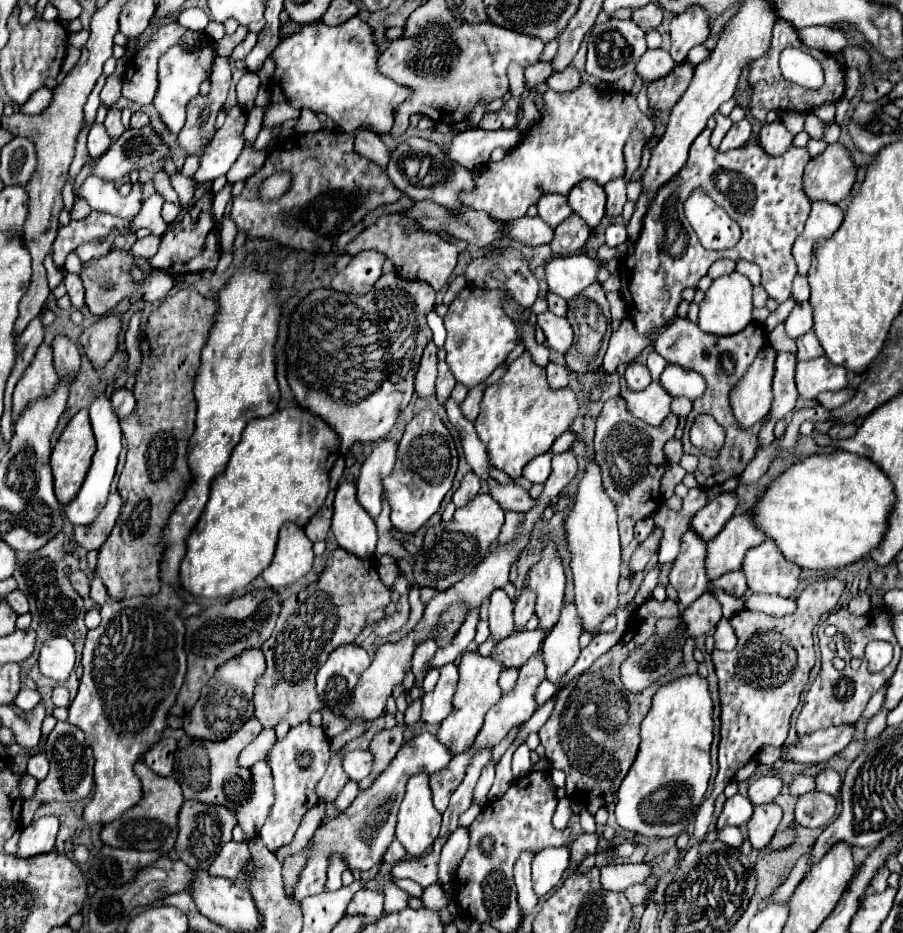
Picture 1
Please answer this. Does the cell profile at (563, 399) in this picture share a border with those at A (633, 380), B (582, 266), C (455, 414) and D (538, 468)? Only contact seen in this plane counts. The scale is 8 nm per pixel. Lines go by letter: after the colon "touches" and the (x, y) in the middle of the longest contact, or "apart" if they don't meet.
A: apart
B: apart
C: touches (481, 442)
D: touches (531, 459)

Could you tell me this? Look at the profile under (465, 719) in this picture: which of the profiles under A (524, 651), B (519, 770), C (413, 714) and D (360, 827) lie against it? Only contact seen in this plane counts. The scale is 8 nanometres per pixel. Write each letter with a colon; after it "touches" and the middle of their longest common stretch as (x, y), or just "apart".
A: touches (496, 661)
B: apart
C: apart
D: touches (443, 745)

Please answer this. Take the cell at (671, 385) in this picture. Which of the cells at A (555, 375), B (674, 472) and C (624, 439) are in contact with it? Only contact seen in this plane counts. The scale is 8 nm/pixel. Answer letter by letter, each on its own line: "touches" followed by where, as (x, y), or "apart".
A: apart
B: apart
C: apart

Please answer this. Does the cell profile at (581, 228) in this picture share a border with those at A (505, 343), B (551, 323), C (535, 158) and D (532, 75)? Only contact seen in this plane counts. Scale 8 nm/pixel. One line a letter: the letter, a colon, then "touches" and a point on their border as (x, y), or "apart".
A: apart
B: apart
C: apart
D: apart

